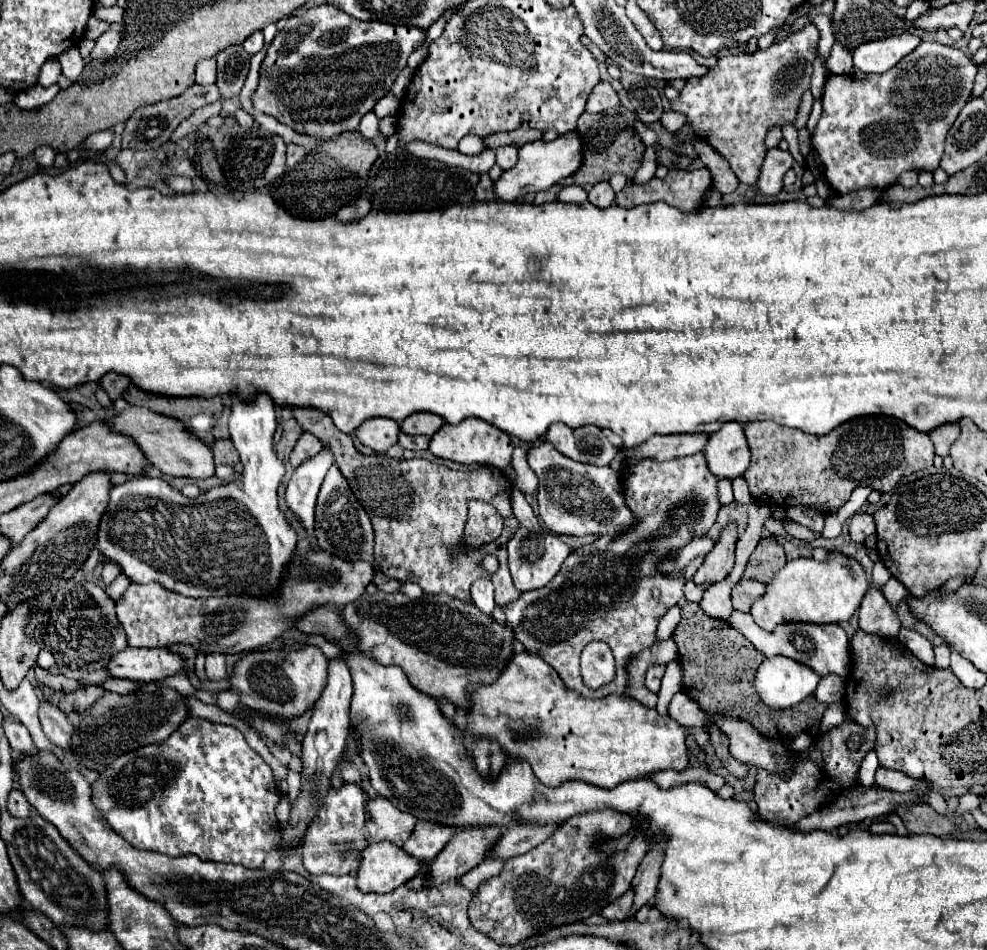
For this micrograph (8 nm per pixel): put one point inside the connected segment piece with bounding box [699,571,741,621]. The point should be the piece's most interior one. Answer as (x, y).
(716, 601)

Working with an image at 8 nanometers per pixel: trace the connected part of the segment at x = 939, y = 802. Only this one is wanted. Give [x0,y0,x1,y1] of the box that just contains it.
[927,789,947,815]

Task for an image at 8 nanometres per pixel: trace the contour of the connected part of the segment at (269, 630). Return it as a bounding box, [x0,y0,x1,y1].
[115,551,373,653]

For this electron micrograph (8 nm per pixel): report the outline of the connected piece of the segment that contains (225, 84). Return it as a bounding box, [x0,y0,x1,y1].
[217,45,249,99]

